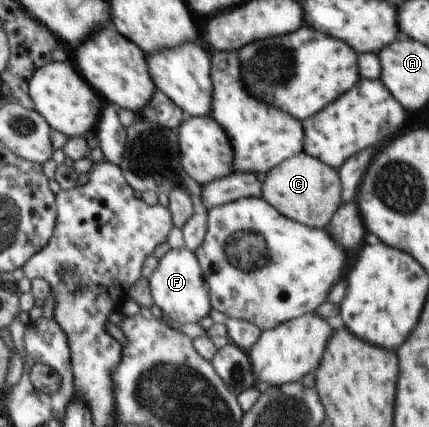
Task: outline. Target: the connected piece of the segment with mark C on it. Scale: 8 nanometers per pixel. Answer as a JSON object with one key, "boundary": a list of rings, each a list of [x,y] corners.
{"boundary":[[[302,151],[267,171],[262,198],[288,219],[323,229],[342,203],[342,183],[336,169]]]}

